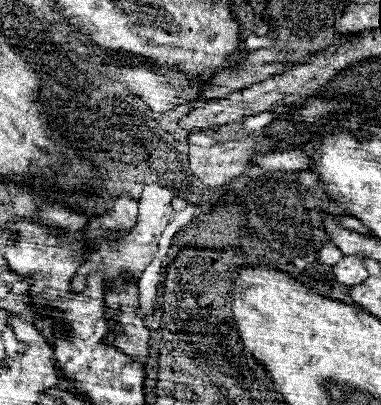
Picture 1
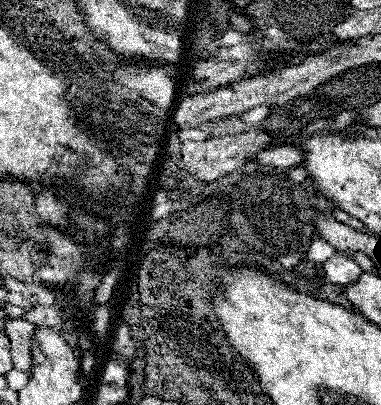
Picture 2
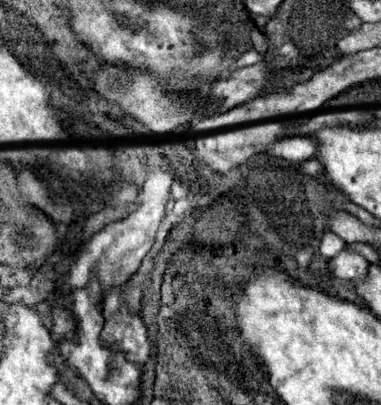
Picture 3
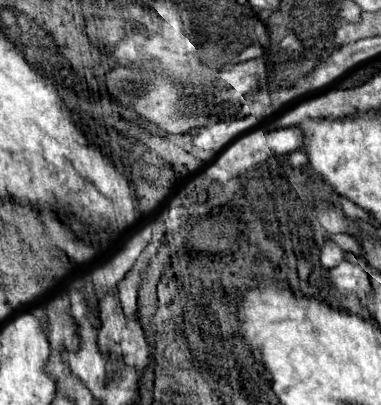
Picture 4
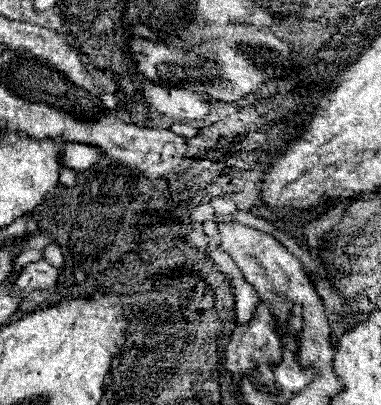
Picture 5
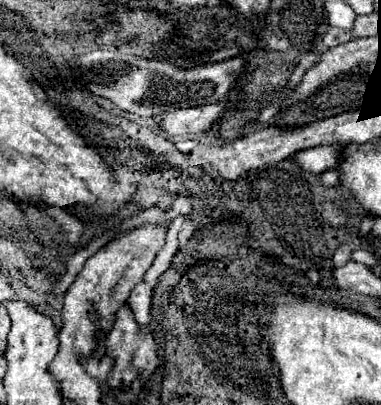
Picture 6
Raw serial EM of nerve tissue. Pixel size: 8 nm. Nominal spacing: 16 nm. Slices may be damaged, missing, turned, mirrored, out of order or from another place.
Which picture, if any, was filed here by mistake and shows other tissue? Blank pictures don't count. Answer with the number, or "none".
none

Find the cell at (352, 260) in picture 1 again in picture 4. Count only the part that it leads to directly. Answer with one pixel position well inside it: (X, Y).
(349, 278)

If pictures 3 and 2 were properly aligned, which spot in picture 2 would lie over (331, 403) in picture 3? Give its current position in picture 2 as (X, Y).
(320, 404)

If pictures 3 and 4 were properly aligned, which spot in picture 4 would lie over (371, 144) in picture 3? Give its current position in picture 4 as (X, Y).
(352, 133)

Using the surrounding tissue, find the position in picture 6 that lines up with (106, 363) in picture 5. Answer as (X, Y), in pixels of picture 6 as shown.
(275, 351)

